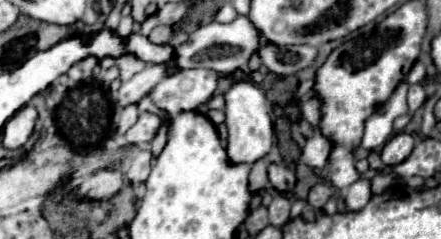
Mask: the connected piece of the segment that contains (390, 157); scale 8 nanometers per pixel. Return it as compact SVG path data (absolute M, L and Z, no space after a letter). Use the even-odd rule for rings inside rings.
M397 133L395 137L391 137L383 151L381 151L381 159L385 165L389 167L395 167L399 163L403 163L413 151L413 137L407 135L407 133Z

